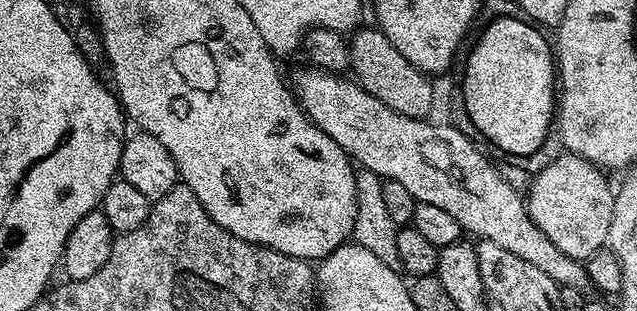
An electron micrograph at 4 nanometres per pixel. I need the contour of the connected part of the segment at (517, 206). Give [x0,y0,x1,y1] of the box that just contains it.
[290,65,593,292]

